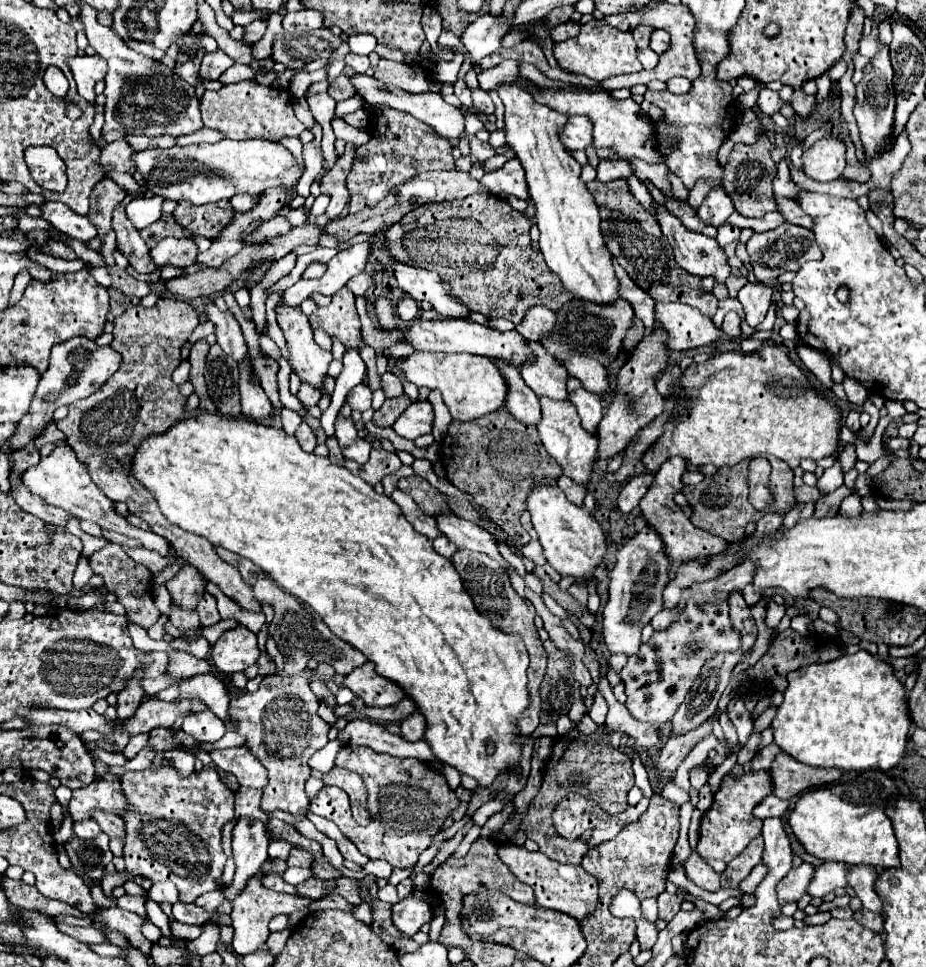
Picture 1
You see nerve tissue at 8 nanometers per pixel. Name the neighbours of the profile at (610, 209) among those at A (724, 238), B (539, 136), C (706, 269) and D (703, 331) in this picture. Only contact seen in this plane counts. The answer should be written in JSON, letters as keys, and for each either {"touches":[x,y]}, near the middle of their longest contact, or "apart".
{"A":"apart","B":{"touches":[599,218]},"C":{"touches":[672,251]},"D":{"touches":[686,304]}}

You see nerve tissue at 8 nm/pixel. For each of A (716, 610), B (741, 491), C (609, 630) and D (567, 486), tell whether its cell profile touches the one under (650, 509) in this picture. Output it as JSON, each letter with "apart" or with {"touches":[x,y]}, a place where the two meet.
{"A":"apart","B":{"touches":[706,531]},"C":{"touches":[662,541]},"D":"apart"}

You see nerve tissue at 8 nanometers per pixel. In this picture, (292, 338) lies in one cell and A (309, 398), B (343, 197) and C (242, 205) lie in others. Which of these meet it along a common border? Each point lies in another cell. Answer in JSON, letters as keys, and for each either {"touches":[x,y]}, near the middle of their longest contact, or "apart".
{"A":{"touches":[314,387]},"B":"apart","C":"apart"}

